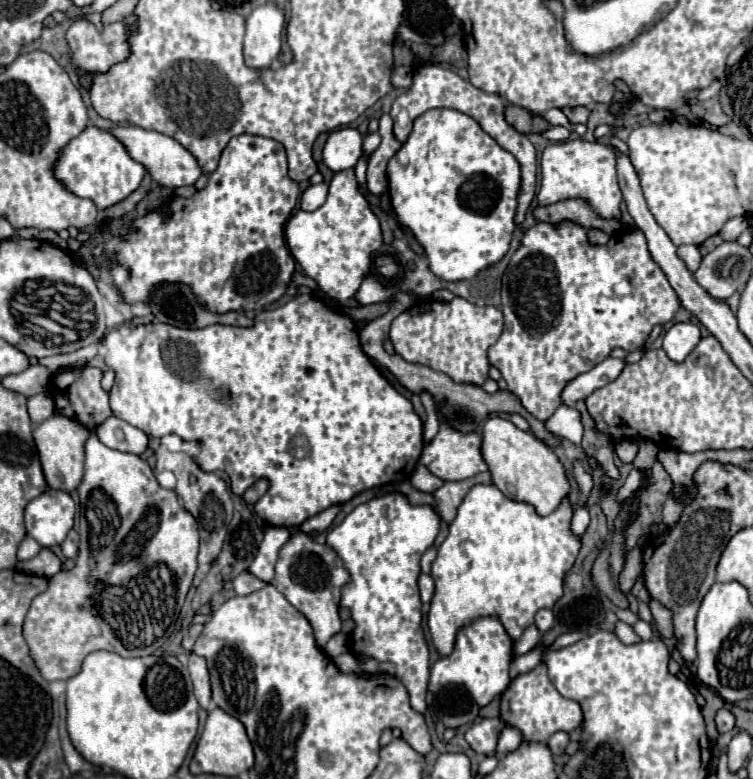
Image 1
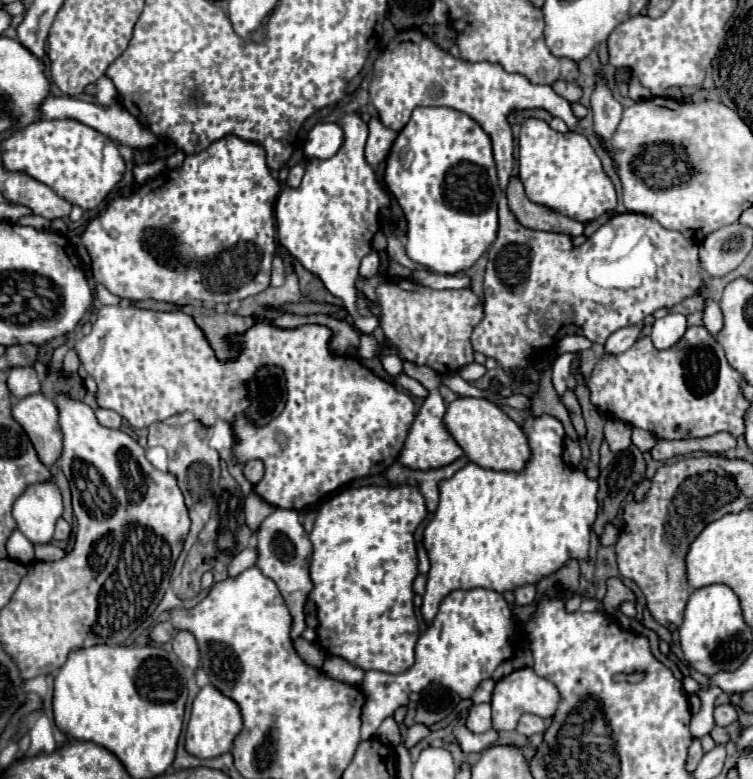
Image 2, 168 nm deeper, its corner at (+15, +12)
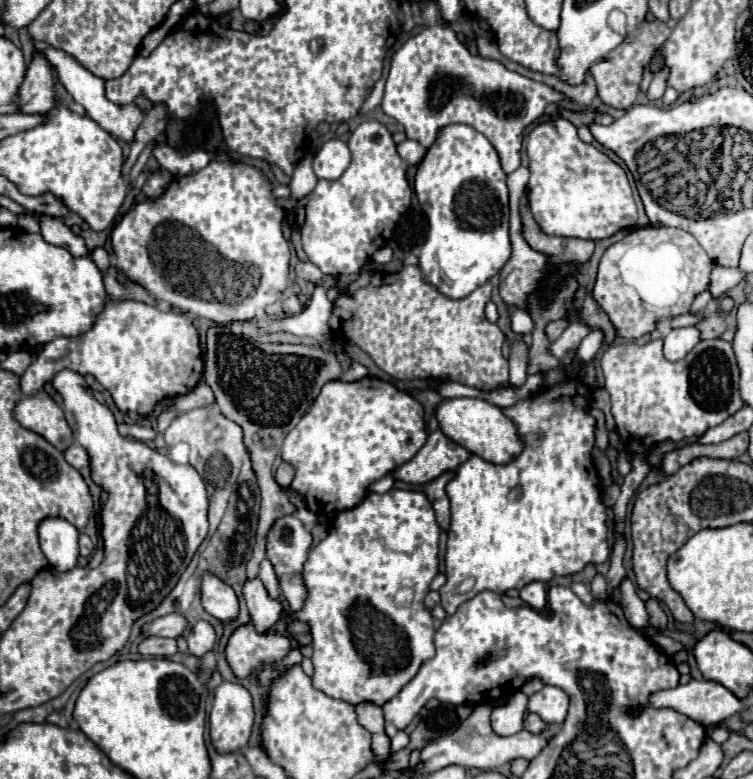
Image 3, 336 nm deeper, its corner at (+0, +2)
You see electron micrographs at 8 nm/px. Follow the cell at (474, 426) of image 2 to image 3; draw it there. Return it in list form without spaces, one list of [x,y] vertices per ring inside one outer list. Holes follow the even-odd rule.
[[[456,397],[442,399],[436,405],[436,419],[440,423],[440,431],[468,449],[470,453],[484,455],[484,459],[492,459],[492,463],[508,463],[514,455],[520,455],[520,439],[516,435],[514,423],[502,413],[500,407],[488,403],[478,397]]]

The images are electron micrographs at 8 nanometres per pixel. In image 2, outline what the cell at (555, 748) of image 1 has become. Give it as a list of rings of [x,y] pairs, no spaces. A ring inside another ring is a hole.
[[[525,715],[525,717],[521,717],[521,721],[517,725],[517,731],[527,735],[527,737],[531,737],[535,733],[543,733],[545,729],[547,729],[545,721],[541,717],[537,717],[537,715]]]

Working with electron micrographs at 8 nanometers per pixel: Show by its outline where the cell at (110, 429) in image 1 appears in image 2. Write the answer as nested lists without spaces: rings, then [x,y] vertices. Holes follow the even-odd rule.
[[[97,409],[95,411],[95,417],[97,421],[103,425],[103,427],[109,427],[109,429],[119,429],[121,427],[121,415],[111,411],[111,409]]]

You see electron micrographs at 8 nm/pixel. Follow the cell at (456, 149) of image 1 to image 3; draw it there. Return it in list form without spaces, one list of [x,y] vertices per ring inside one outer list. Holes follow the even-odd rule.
[[[452,125],[440,131],[440,139],[428,149],[424,163],[418,167],[414,181],[416,195],[420,199],[422,211],[428,217],[428,237],[422,245],[418,267],[422,277],[440,289],[450,299],[462,299],[474,289],[484,285],[494,277],[510,259],[510,239],[508,239],[508,187],[506,173],[500,167],[496,149],[480,135],[474,127]]]

